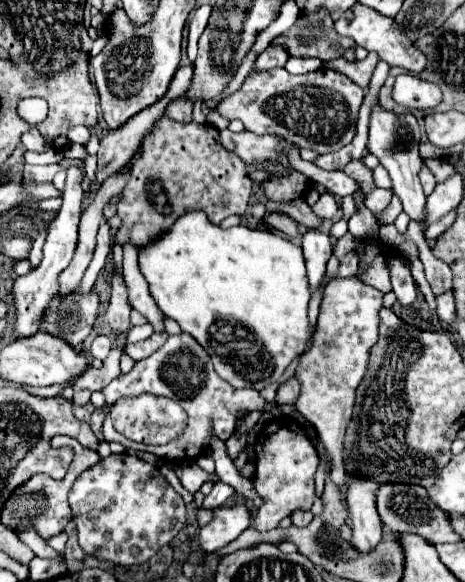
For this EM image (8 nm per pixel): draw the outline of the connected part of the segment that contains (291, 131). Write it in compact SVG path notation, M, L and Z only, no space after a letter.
M272 68L264 72L252 70L240 90L218 102L216 112L228 120L240 120L254 134L278 134L300 148L328 154L354 138L354 122L362 100L364 90L342 72L320 68L294 76L286 68Z

